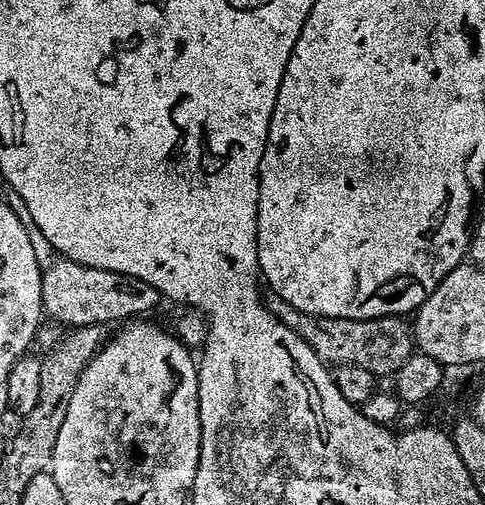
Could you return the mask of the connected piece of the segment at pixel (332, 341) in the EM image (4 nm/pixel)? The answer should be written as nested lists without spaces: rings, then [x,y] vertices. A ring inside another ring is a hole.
[[[270,295],[267,300],[269,309],[307,346],[315,350],[315,354],[326,365],[354,364],[363,366],[363,370],[372,372],[374,377],[392,377],[407,362],[407,358],[414,355],[415,345],[410,325],[400,316],[384,316],[383,318],[367,318],[366,320],[352,320],[351,318],[327,318],[326,316],[308,316],[295,306],[283,302],[283,298]]]

